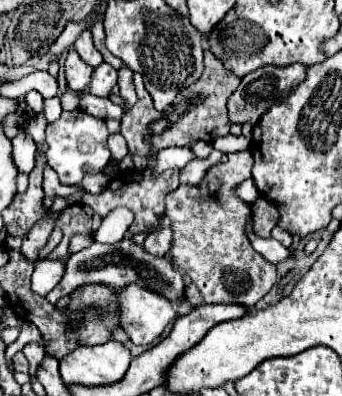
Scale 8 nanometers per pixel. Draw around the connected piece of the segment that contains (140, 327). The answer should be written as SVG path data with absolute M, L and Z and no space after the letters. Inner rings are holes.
M136 284L118 290L118 296L122 306L122 328L134 344L152 344L178 316L170 300Z

